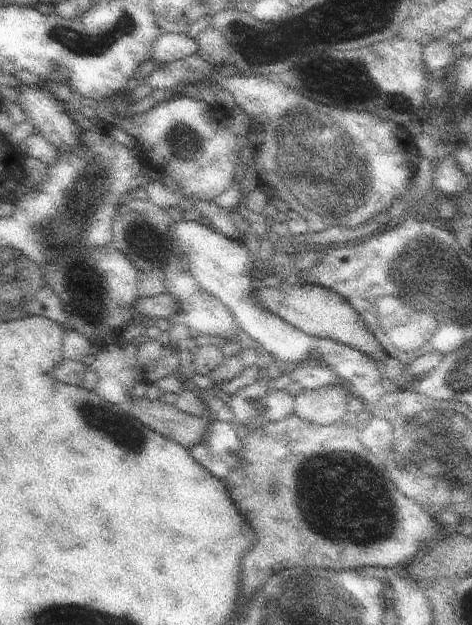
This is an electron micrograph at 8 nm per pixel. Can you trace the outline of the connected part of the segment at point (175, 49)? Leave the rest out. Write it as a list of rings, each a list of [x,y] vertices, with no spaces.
[[[163,33],[155,43],[153,43],[153,61],[157,63],[173,63],[187,59],[195,55],[201,47],[197,45],[195,37],[189,35],[175,35],[175,33]]]

